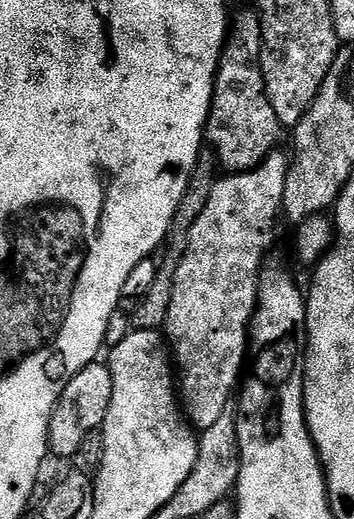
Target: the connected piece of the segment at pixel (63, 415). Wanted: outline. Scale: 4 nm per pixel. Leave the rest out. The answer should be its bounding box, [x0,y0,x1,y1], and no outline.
[48,363,114,458]

